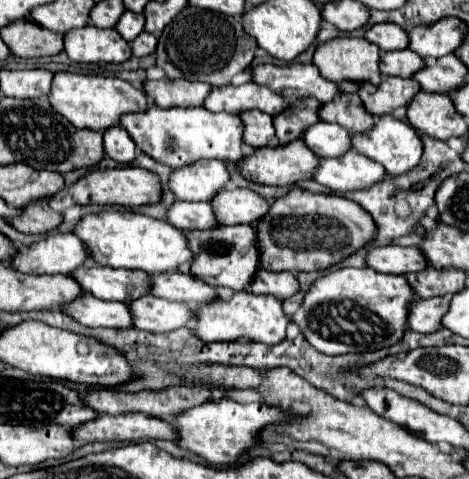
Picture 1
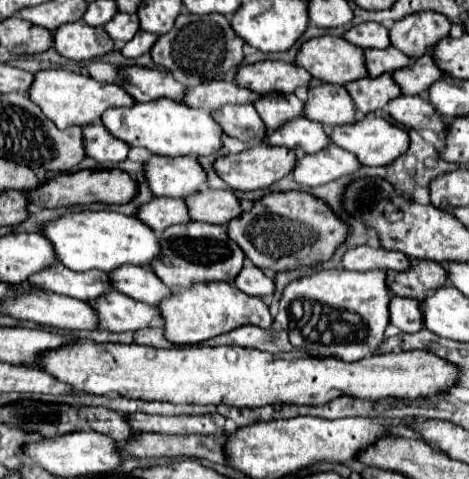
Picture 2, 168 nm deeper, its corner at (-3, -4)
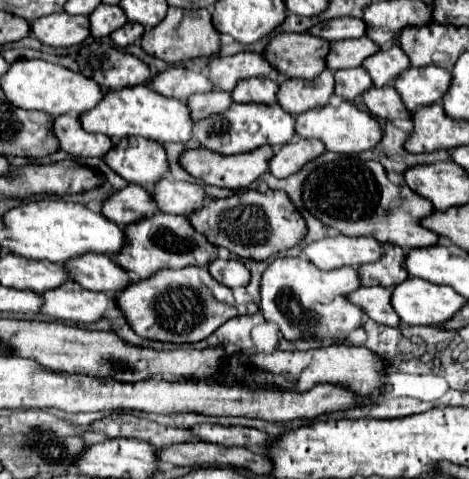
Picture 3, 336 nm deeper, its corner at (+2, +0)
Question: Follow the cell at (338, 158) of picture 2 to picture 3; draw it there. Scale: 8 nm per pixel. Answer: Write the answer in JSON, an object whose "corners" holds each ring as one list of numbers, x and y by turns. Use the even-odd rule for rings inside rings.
{"corners":[[294,138,290,144,282,146,278,154,274,154,274,158,270,160,270,172,276,178,288,178,324,152,326,146,320,140]]}

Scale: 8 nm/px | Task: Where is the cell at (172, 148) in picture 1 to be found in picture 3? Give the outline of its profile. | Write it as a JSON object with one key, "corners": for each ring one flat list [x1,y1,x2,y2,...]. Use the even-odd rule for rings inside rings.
{"corners":[[150,86,122,88,122,92,106,92,104,100,96,108,86,112,86,116,80,116,80,120,82,128,86,128,88,132,100,132,112,140,142,136,148,140,156,140,160,144,188,142,192,138,194,128,190,108,184,102,176,98,166,98]]}

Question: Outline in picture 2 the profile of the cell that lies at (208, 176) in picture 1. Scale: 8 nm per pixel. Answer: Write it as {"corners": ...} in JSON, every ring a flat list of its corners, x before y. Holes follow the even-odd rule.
{"corners":[[149,156,143,172,155,196,185,198,205,186,205,172,195,156]]}

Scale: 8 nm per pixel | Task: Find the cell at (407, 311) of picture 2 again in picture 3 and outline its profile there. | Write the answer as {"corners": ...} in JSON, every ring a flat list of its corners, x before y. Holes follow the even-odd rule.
{"corners":[[372,286,372,288,360,288,358,292,352,292,350,300,354,300,354,304,358,304,366,312,366,316,372,318,374,322,396,328,400,326,400,318,390,304,390,296,392,296,390,288]]}

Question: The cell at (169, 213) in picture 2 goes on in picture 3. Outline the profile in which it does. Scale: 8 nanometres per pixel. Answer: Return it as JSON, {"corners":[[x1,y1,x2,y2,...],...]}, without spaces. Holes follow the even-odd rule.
{"corners":[[128,184,124,190,112,194,102,204,102,214,110,220,114,220,120,228,126,228,128,224,140,222,148,216,154,216,158,212,154,196,144,186]]}

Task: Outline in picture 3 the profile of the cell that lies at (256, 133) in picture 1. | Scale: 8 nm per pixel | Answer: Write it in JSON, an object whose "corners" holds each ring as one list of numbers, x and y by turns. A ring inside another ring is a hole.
{"corners":[[216,90,216,92,206,92,206,94,198,94,198,96,192,96,186,104,190,106,190,112,192,112,192,120,198,122,198,120,204,120,212,114,220,114,220,112,226,112,226,108,232,106,232,96,230,92,222,92,222,90]]}

